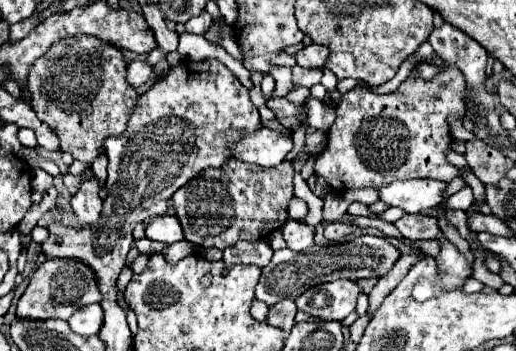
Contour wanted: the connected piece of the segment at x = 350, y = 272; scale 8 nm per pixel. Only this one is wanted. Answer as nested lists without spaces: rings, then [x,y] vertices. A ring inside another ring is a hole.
[[[359,235],[349,241],[341,243],[329,243],[329,245],[313,245],[311,251],[293,251],[293,249],[279,249],[273,253],[273,259],[267,267],[263,267],[261,279],[255,287],[255,297],[259,301],[265,301],[267,305],[273,305],[283,299],[297,299],[297,295],[305,293],[313,285],[321,285],[325,281],[333,279],[369,279],[369,277],[383,277],[395,261],[401,257],[401,251],[397,245],[391,243],[389,237],[377,237],[377,235]]]

